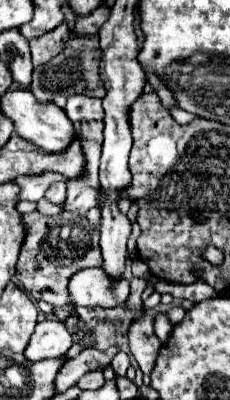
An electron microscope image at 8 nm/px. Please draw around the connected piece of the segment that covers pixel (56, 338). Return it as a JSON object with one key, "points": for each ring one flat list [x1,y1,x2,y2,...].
{"points":[[41,321,37,323,31,341,25,349,27,361,41,361,41,359,53,359,67,353,73,339,63,327,61,321]]}

